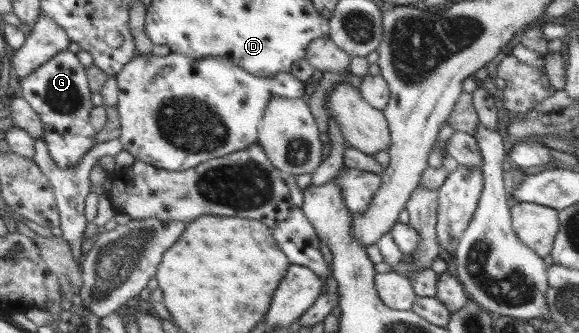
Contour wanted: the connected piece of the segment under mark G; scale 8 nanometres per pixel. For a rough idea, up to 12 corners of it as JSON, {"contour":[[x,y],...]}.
{"contour":[[69,50],[17,81],[60,169],[96,145],[85,67]]}

